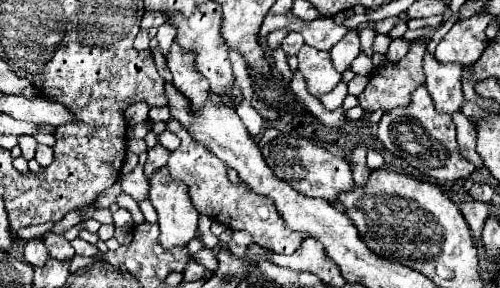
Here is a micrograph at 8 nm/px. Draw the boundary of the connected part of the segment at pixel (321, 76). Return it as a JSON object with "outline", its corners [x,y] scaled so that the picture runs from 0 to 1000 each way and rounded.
{"outline":[[[606,153],[606,167],[594,188],[598,208],[598,250],[614,278],[614,306],[626,333],[642,333],[662,319],[674,285],[682,285],[682,257],[670,243],[658,181],[642,181],[626,160]]]}

